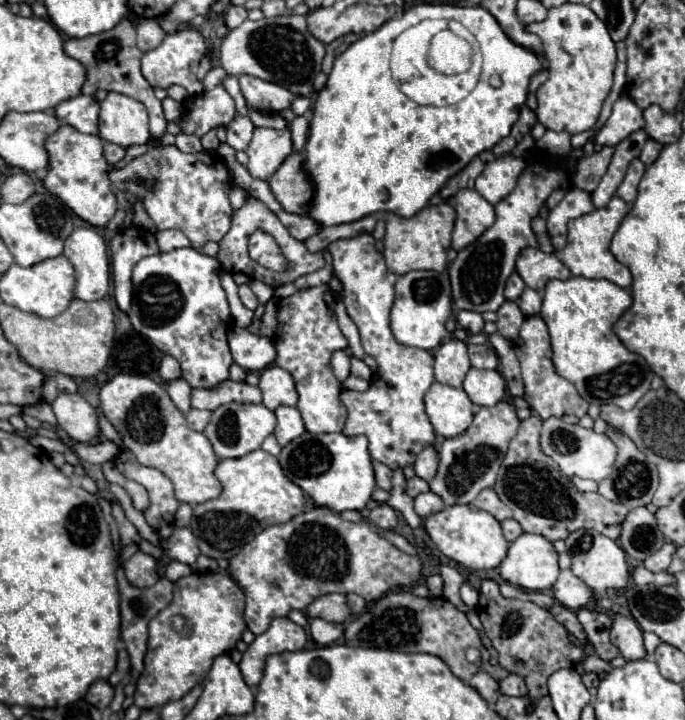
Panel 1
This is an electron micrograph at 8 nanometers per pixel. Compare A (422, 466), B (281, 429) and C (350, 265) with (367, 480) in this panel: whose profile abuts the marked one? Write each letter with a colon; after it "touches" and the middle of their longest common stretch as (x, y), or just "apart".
A: apart
B: touches (293, 439)
C: touches (367, 442)

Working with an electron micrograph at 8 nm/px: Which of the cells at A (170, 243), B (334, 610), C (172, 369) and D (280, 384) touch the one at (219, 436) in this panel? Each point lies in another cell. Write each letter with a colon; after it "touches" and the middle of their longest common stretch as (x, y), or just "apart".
A: apart
B: apart
C: apart
D: touches (267, 407)

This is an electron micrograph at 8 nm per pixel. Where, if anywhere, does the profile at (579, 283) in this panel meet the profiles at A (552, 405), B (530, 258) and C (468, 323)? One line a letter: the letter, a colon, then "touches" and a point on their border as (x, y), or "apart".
A: touches (553, 362)
B: touches (552, 280)
C: apart

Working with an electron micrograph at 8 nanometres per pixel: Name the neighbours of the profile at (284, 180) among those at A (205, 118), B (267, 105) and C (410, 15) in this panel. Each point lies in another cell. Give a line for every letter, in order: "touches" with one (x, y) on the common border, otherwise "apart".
A: apart
B: apart
C: touches (311, 180)

